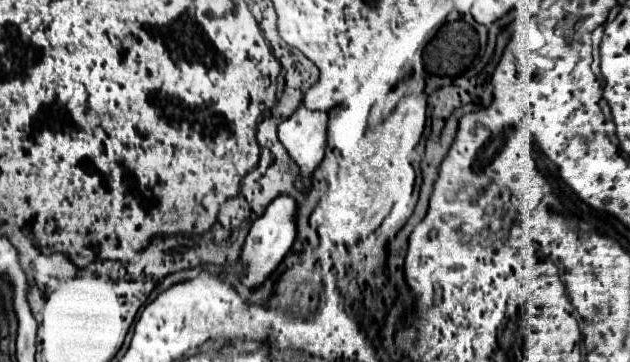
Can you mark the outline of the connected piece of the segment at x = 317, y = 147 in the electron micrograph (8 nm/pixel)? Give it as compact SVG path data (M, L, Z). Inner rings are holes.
M305 102L279 124L279 140L283 140L289 156L299 164L299 188L311 186L311 172L323 160L327 146L329 114L321 110L309 110Z

